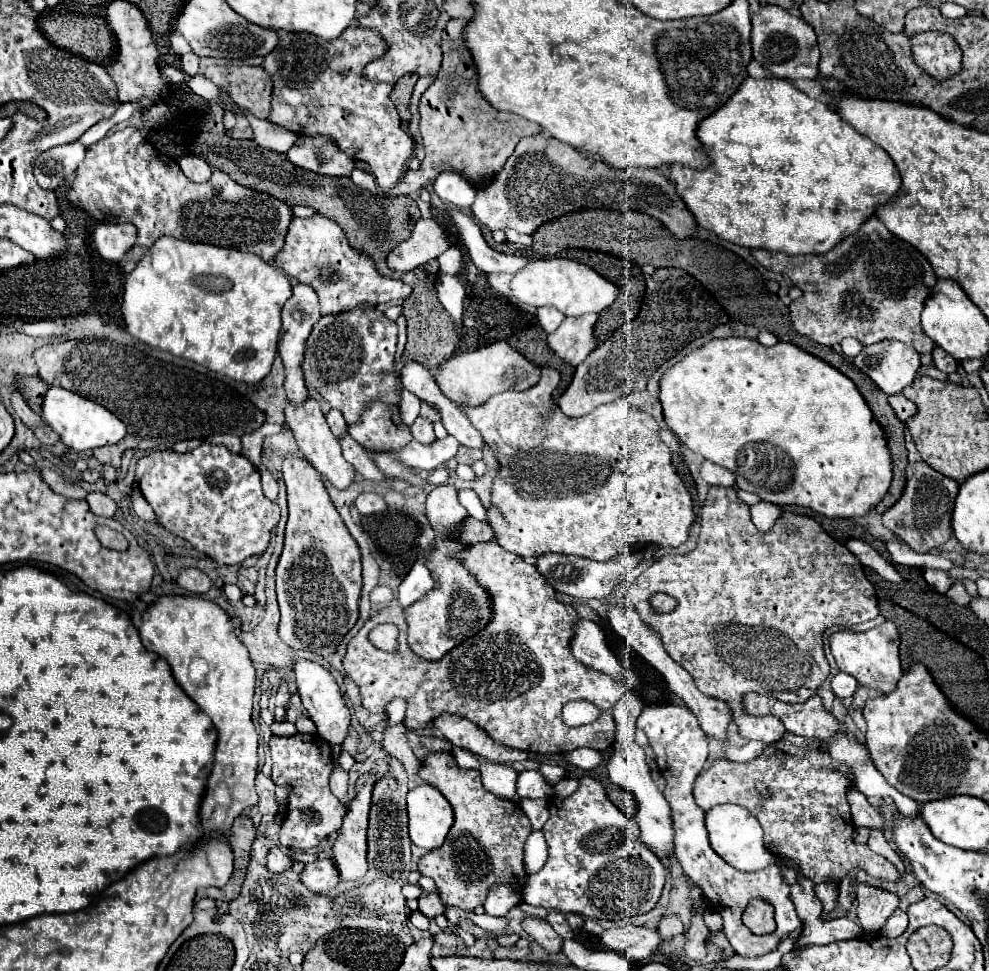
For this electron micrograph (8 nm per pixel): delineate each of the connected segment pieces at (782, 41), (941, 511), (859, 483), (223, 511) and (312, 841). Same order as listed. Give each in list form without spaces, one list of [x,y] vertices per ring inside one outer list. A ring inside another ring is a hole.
[[[760,5],[758,13],[752,15],[752,37],[754,59],[780,79],[814,79],[818,75],[820,51],[816,47],[814,29],[802,19],[790,15],[778,5]]]
[[[924,461],[908,463],[906,467],[906,487],[902,497],[882,515],[884,527],[888,527],[896,537],[906,541],[914,551],[928,553],[952,539],[950,515],[954,511],[954,501],[960,483],[934,471]]]
[[[726,337],[726,339],[712,339],[706,345],[698,347],[690,355],[686,355],[682,361],[678,361],[674,367],[670,367],[662,379],[660,379],[660,403],[666,425],[674,431],[674,435],[686,445],[688,449],[700,453],[704,459],[730,469],[736,475],[736,483],[740,489],[750,491],[758,495],[764,501],[770,501],[774,505],[802,505],[810,507],[816,513],[822,513],[826,517],[860,517],[866,515],[876,503],[882,501],[886,495],[890,481],[892,481],[892,459],[890,451],[882,433],[882,427],[874,421],[870,407],[862,399],[856,385],[842,375],[832,365],[824,363],[822,359],[798,349],[798,345],[782,343],[778,341],[772,347],[762,347],[754,339],[746,337]]]
[[[204,443],[188,453],[176,453],[172,449],[154,451],[152,455],[138,459],[136,481],[154,509],[158,523],[170,533],[186,539],[196,551],[204,553],[218,565],[240,565],[248,557],[264,555],[270,531],[280,521],[278,503],[272,503],[262,495],[258,469],[246,457],[232,453],[224,445]]]
[[[294,735],[294,737],[272,737],[272,781],[280,787],[290,787],[288,793],[288,813],[280,829],[280,845],[290,849],[308,851],[316,847],[330,833],[338,831],[346,809],[328,789],[332,775],[332,749],[324,739],[314,735]]]

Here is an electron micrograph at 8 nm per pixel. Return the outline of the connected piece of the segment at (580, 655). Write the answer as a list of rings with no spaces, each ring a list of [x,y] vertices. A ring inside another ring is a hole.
[[[580,619],[576,627],[576,635],[570,643],[570,649],[572,649],[572,655],[588,667],[600,669],[612,677],[626,673],[626,667],[622,667],[614,657],[614,653],[610,651],[604,631],[592,621]]]

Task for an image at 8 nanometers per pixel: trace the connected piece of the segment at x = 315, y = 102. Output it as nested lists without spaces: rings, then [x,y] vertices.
[[[350,27],[348,35],[340,35],[334,41],[322,41],[308,33],[282,33],[278,47],[264,57],[264,69],[274,79],[274,93],[272,93],[272,113],[270,121],[294,131],[298,135],[330,135],[336,145],[354,161],[364,161],[370,165],[378,185],[382,191],[388,191],[398,183],[404,173],[404,167],[412,155],[414,141],[410,135],[400,127],[400,115],[390,101],[392,85],[382,83],[368,83],[362,79],[362,69],[368,61],[378,59],[386,51],[382,37],[376,31]]]

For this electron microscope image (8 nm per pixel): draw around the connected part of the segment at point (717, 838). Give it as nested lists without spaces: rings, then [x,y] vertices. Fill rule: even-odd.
[[[718,805],[706,811],[706,831],[710,839],[710,847],[734,869],[740,871],[758,871],[770,863],[774,863],[772,853],[764,845],[762,827],[754,815],[750,815],[740,805]]]

